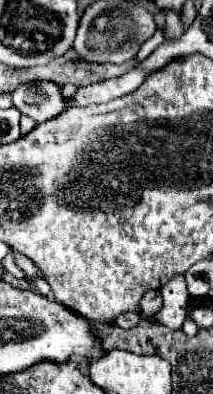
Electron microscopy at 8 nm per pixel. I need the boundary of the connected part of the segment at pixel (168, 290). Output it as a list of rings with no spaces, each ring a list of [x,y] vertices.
[[[175,276],[161,288],[163,308],[157,312],[157,322],[177,330],[185,322],[185,310],[189,306],[189,294],[183,276]]]

